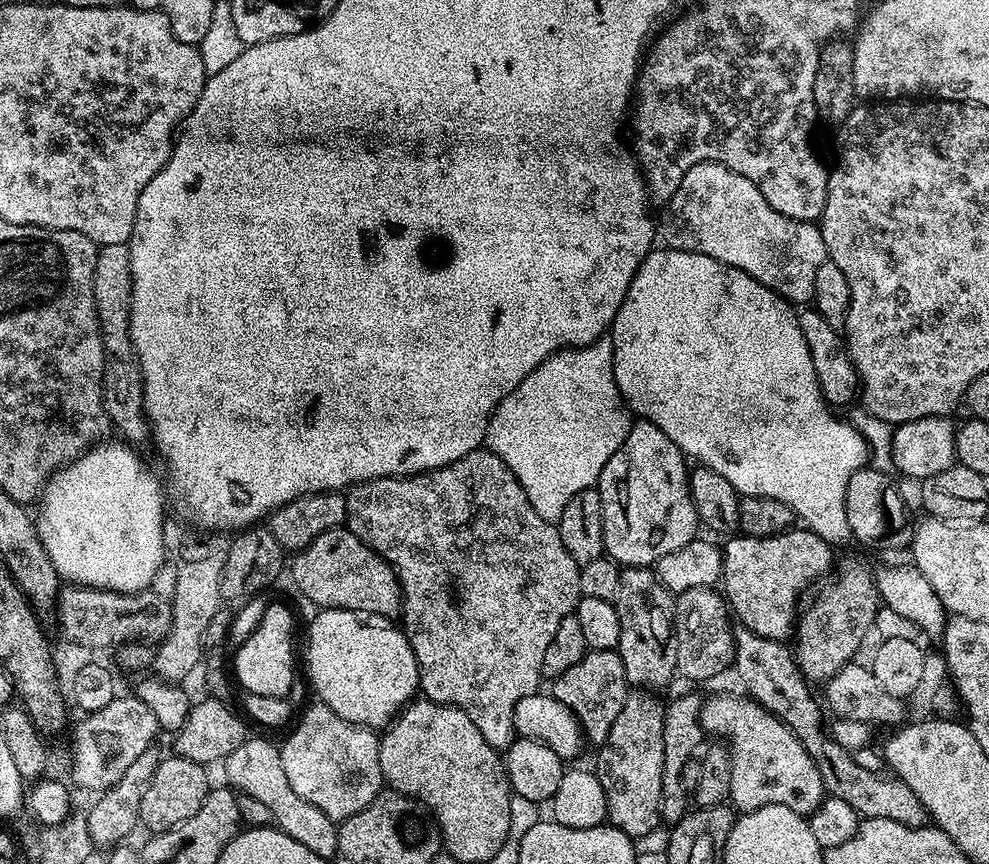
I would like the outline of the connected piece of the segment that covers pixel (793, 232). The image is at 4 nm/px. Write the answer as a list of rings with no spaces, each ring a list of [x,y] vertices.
[[[711,162],[690,166],[682,178],[682,186],[678,186],[674,198],[668,201],[666,211],[668,213],[664,216],[664,228],[662,224],[662,240],[664,236],[663,243],[667,247],[706,254],[718,262],[748,272],[758,282],[762,282],[762,286],[774,290],[793,305],[800,306],[813,299],[818,266],[822,266],[822,262],[828,259],[828,247],[819,227],[815,223],[795,220],[774,210],[758,186],[754,186],[754,182],[750,182],[750,178],[740,172],[724,164]]]

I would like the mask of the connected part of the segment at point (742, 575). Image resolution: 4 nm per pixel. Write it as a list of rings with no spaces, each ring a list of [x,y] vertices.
[[[793,526],[773,536],[733,535],[723,541],[723,593],[735,619],[769,642],[784,642],[793,635],[796,603],[812,583],[829,575],[833,545],[804,526]]]

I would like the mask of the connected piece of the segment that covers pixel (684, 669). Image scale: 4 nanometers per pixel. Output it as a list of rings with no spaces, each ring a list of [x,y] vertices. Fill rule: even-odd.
[[[715,587],[690,588],[674,600],[676,672],[688,680],[712,680],[719,672],[729,671],[736,653],[734,620],[725,597],[716,591]]]

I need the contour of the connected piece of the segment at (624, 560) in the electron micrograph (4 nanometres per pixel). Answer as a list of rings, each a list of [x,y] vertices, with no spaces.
[[[647,418],[629,427],[622,446],[602,466],[598,491],[604,515],[604,551],[621,566],[652,566],[666,554],[697,539],[698,517],[689,488],[686,457]]]

